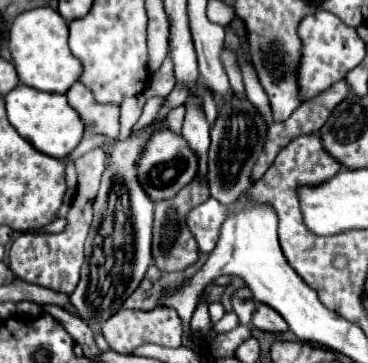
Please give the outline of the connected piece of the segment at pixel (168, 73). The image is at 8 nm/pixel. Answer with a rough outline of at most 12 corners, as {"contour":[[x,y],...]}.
{"contour":[[168,51],[162,66],[151,76],[143,94],[167,96],[175,82]]}

